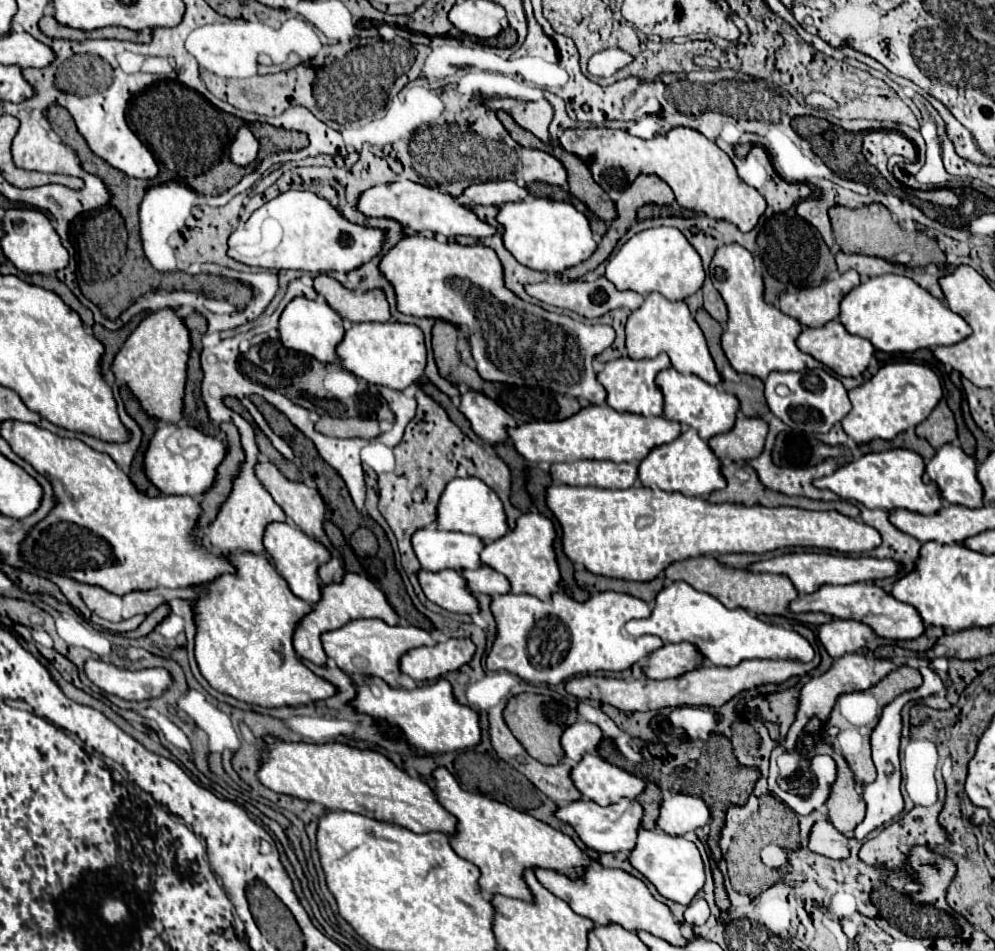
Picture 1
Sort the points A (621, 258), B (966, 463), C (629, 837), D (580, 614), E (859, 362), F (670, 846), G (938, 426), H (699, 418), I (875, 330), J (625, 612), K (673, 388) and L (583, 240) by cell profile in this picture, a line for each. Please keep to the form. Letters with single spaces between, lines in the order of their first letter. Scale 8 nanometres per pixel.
A
B
C
D J
E
F
G
H K
I
L

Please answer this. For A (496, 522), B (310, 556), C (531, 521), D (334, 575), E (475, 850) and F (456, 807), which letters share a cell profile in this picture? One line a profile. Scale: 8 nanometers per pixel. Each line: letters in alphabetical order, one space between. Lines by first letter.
A
B
C
D
E F

